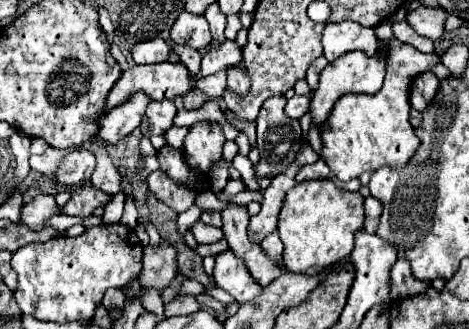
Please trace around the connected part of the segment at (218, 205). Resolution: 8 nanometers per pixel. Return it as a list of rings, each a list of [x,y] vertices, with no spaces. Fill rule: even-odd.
[[[209,190],[207,194],[199,194],[197,200],[195,200],[195,204],[197,204],[201,210],[219,210],[219,212],[221,212],[229,202],[219,200],[219,198]]]

